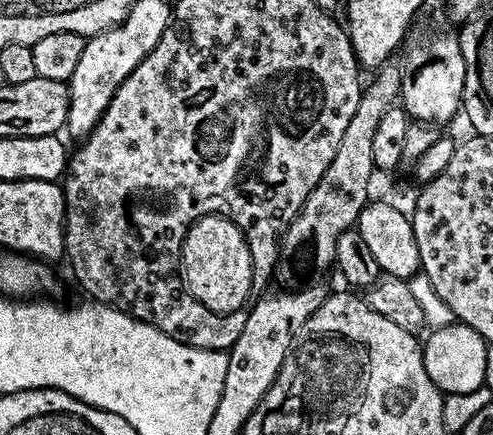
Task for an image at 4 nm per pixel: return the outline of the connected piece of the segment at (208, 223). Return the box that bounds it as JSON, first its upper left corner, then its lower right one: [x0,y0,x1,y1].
[181,215,254,315]

